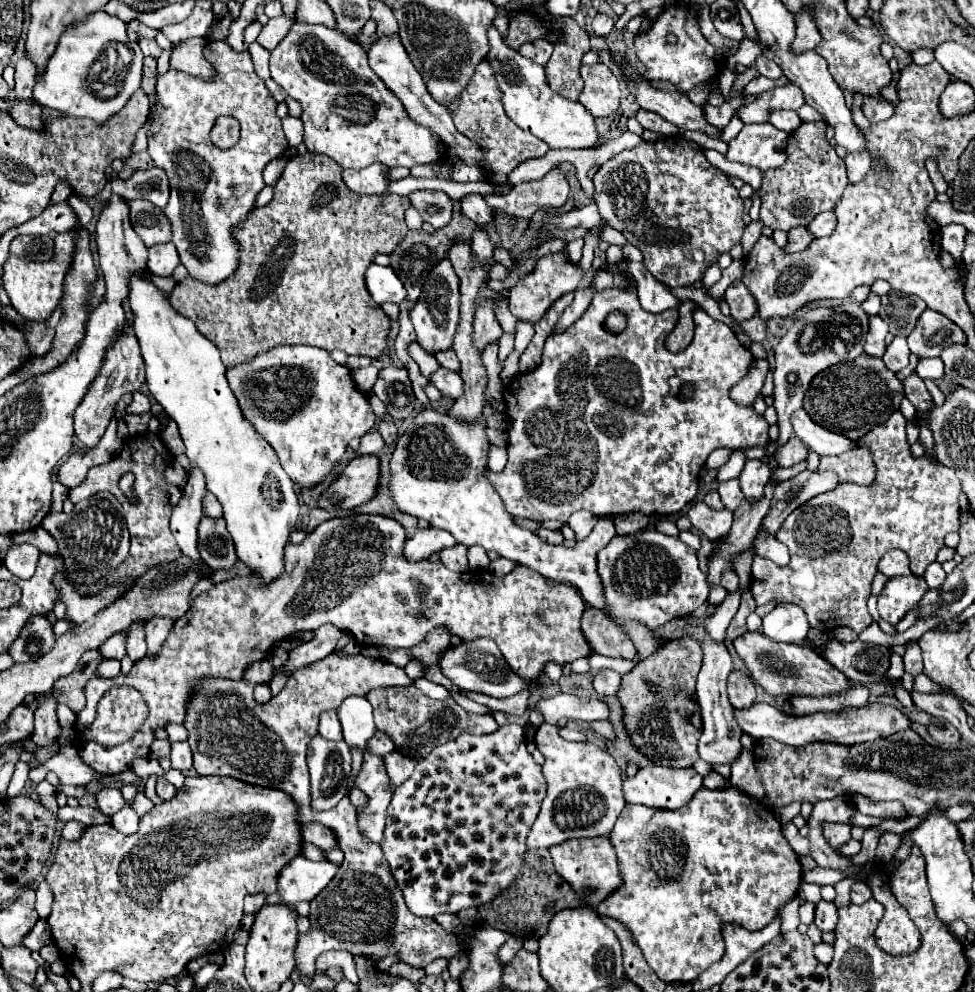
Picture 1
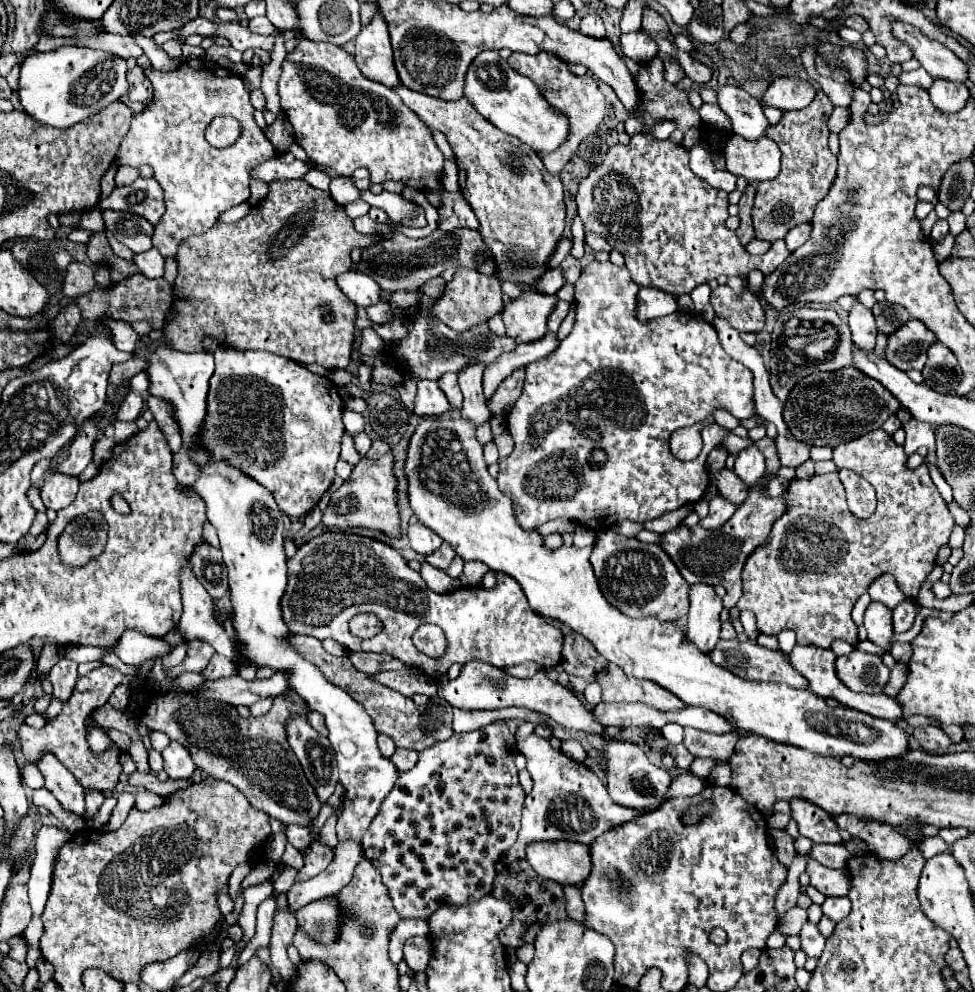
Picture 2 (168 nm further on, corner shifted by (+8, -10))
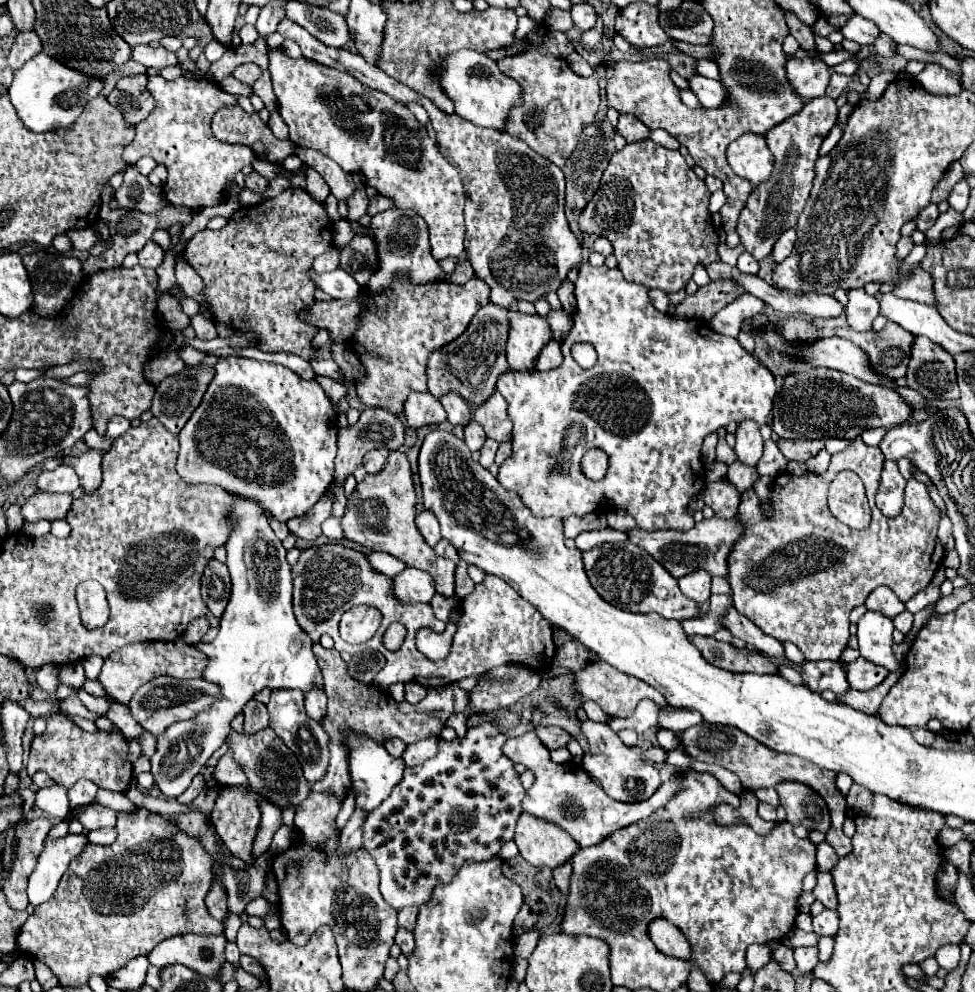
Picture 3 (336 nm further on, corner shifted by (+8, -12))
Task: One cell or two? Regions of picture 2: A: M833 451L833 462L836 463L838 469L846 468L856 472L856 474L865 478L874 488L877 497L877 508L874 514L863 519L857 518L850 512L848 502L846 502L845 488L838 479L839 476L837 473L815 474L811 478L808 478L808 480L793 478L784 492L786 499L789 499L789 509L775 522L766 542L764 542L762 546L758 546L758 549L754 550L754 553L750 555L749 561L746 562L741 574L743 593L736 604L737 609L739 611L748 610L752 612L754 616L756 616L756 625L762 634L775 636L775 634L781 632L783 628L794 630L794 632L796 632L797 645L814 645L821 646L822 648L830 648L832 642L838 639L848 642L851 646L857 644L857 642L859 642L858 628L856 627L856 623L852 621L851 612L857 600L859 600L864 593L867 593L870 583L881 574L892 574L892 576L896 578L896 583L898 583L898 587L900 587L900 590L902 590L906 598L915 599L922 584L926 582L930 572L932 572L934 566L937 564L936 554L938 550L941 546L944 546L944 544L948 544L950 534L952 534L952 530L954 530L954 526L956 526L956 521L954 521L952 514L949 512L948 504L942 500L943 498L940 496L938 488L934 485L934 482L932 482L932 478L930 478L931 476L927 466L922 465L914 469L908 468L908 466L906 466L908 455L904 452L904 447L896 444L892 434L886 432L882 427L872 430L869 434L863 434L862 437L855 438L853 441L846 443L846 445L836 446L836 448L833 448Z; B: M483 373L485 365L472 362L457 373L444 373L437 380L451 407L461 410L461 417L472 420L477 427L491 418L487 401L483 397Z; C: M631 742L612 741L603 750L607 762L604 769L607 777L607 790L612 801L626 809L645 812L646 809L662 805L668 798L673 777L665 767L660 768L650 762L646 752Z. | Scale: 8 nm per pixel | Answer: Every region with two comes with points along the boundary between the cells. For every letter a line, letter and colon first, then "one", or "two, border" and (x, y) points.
A: one
B: two, border (457, 373), (457, 384), (462, 394), (460, 409)
C: one

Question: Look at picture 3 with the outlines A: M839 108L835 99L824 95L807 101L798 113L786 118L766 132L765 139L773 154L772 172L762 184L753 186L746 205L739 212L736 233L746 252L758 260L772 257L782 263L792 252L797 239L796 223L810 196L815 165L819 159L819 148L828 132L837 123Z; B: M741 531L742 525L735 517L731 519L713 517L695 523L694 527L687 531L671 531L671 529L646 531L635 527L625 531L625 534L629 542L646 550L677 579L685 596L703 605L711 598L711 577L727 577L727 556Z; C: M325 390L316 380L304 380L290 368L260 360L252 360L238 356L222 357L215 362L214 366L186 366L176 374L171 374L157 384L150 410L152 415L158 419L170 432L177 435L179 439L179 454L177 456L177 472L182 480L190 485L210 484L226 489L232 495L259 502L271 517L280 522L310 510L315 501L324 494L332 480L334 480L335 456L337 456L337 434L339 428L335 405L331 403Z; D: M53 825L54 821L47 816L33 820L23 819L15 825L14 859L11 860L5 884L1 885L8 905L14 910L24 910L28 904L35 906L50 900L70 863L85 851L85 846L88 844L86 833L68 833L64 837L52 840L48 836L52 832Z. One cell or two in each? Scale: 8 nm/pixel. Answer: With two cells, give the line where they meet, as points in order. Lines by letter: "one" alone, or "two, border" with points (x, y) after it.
A: two, border (794, 228), (788, 228), (773, 243), (771, 255)
B: two, border (711, 576), (703, 567), (698, 567), (676, 578)
C: two, border (214, 366), (213, 378), (209, 382), (201, 401), (177, 435)
D: two, border (47, 837), (27, 879), (26, 894), (29, 903)

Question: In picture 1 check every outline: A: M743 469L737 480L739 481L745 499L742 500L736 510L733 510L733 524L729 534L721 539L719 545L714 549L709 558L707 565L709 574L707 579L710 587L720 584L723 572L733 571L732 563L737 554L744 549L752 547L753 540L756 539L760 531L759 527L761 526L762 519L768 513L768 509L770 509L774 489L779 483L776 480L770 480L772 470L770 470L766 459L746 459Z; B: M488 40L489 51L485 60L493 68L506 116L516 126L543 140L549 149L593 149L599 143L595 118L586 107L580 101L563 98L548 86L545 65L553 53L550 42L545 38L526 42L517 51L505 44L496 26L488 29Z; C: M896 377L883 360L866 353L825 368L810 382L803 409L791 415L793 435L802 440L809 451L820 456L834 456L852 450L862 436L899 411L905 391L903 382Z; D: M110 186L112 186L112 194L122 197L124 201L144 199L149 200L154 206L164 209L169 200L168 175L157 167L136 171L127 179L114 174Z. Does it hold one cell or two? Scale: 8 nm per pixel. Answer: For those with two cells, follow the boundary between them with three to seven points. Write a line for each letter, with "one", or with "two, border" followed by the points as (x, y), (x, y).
A: two, border (769, 479), (760, 498), (755, 502), (744, 499)
B: two, border (517, 51), (524, 56), (528, 56), (534, 62), (544, 65)
C: two, border (803, 408), (814, 422), (825, 429), (840, 433), (855, 441)
D: one

